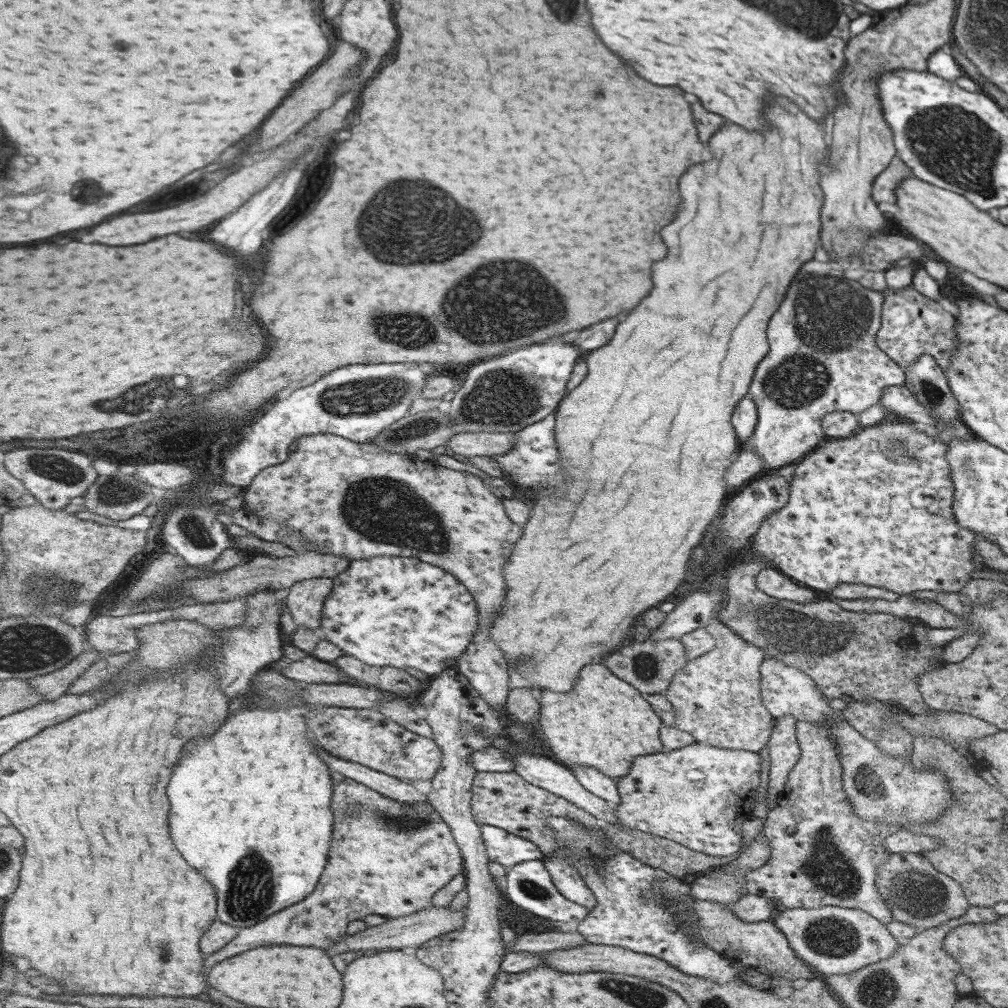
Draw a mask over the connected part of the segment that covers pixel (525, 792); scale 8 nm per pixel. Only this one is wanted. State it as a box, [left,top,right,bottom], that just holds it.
[471,771,600,854]

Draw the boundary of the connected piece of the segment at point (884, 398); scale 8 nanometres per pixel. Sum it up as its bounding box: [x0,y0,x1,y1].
[878,385,937,428]

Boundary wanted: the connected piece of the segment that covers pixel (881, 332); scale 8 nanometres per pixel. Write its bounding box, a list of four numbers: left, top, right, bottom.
[876,284,958,369]

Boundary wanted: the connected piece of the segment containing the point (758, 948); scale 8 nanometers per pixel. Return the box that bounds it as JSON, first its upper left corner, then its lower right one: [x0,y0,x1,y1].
[692,900,814,983]

